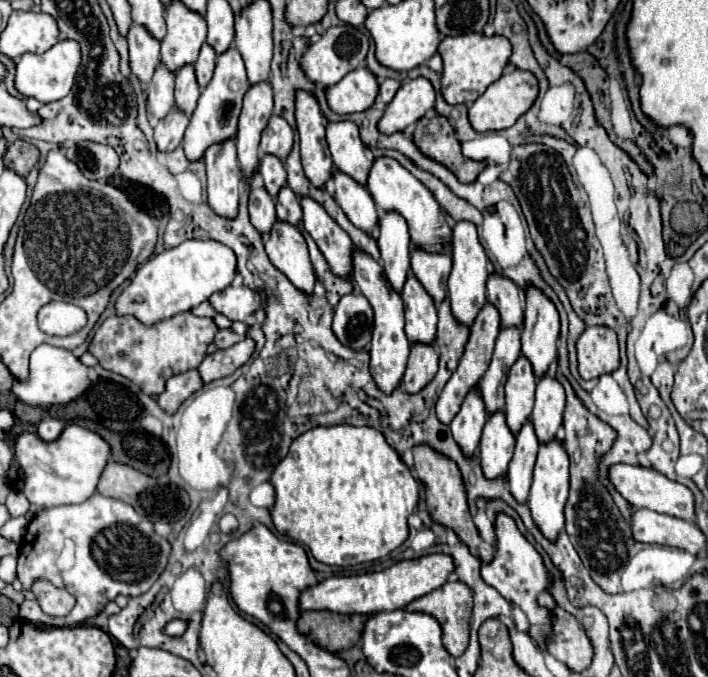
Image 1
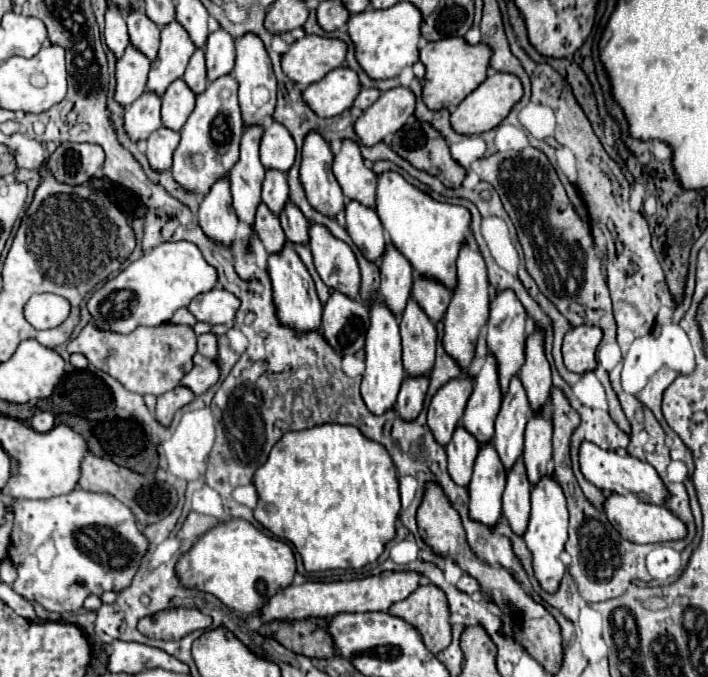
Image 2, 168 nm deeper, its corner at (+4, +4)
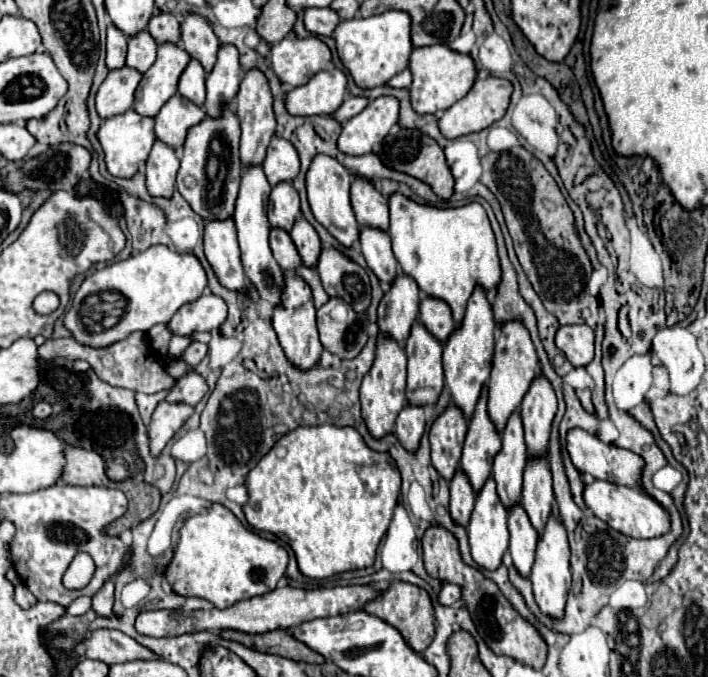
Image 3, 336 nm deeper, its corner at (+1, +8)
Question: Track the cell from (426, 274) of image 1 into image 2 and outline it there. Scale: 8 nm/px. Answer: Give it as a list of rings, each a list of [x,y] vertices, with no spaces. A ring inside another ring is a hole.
[[[416,276],[414,286],[412,286],[412,296],[422,306],[422,310],[428,314],[428,318],[438,322],[448,308],[452,292],[438,280]]]

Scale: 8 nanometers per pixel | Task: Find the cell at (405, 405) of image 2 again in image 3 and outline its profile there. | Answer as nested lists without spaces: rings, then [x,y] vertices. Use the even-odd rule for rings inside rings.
[[[407,404],[401,414],[397,416],[397,422],[395,422],[395,438],[399,440],[399,444],[409,450],[409,452],[415,452],[419,448],[419,442],[421,442],[421,436],[423,436],[423,430],[425,430],[425,416],[423,416],[423,408],[415,408],[411,404]]]

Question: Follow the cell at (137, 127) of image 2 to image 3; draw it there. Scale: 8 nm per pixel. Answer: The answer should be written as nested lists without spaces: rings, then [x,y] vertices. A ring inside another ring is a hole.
[[[125,112],[125,114],[119,114],[119,116],[113,116],[111,120],[105,120],[97,132],[97,140],[105,152],[105,166],[107,166],[107,172],[115,178],[133,178],[143,162],[147,160],[151,148],[153,148],[153,142],[155,142],[155,132],[153,132],[153,124],[155,120],[153,118],[147,118],[147,116],[139,116],[137,112]]]

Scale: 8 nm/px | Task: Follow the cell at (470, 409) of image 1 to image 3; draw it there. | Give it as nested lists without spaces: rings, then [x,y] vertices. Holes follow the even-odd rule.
[[[457,472],[455,480],[451,480],[451,504],[449,504],[451,520],[467,528],[473,506],[475,506],[475,492],[471,492],[471,484],[467,484],[467,476],[463,476],[463,472]]]

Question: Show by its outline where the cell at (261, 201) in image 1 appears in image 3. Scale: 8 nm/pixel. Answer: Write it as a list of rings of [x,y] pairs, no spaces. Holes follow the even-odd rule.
[[[271,228],[271,250],[273,250],[277,264],[285,272],[291,274],[301,266],[301,256],[299,256],[291,236],[287,232],[283,232],[281,228]]]

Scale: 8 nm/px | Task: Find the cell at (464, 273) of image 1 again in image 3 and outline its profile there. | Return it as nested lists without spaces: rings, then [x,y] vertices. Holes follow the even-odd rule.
[[[477,288],[469,298],[461,328],[455,330],[443,346],[445,386],[451,392],[453,406],[457,406],[463,412],[465,420],[471,420],[481,390],[489,380],[491,366],[493,366],[493,346],[495,346],[495,320],[493,320],[491,304],[487,300],[487,294],[481,288]]]

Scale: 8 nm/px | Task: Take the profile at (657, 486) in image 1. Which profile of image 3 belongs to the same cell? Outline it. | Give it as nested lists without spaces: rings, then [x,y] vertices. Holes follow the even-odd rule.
[[[573,428],[567,432],[567,452],[573,462],[573,466],[587,476],[615,482],[615,484],[625,484],[625,486],[635,486],[639,488],[639,472],[643,470],[643,458],[635,456],[635,452],[627,452],[615,444],[605,444],[597,436],[583,432],[581,428]]]

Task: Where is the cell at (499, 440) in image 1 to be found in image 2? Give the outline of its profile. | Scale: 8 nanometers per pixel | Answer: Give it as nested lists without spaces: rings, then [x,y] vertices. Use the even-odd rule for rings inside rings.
[[[494,442],[482,444],[474,462],[470,490],[470,518],[494,526],[502,514],[502,492],[506,486],[506,468],[494,448]]]

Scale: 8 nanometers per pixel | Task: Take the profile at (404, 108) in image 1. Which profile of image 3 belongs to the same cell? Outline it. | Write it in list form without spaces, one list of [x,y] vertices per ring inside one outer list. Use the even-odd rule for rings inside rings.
[[[391,96],[371,100],[365,110],[353,116],[337,140],[337,148],[349,156],[363,156],[373,150],[377,142],[387,136],[393,124],[399,120],[399,102]]]

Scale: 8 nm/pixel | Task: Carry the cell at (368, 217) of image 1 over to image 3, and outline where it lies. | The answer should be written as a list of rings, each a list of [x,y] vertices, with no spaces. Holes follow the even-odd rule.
[[[363,228],[361,230],[361,250],[367,266],[383,284],[393,284],[399,264],[391,250],[389,234],[379,228]]]

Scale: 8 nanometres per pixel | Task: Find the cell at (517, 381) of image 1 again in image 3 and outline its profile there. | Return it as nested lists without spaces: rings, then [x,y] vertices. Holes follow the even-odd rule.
[[[519,412],[511,416],[507,428],[501,436],[503,448],[493,462],[493,480],[497,484],[497,494],[505,510],[513,510],[521,502],[523,470],[527,464],[527,452],[523,452],[523,424]]]

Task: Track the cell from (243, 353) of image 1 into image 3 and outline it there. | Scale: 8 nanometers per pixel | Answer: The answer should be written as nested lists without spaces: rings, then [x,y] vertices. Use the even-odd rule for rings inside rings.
[[[187,372],[185,376],[181,376],[177,380],[177,384],[169,390],[167,394],[167,402],[181,402],[181,404],[189,404],[195,406],[207,392],[207,384],[205,380],[197,374],[197,372]]]

